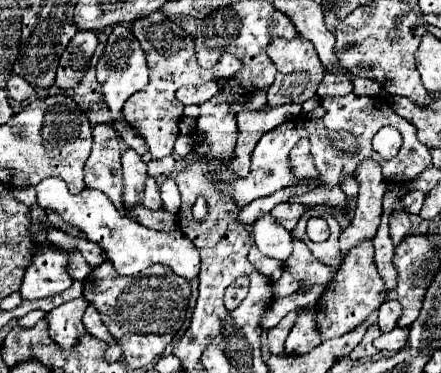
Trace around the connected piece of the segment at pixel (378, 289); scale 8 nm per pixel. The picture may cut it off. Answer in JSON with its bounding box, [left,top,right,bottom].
[316,240,386,340]

